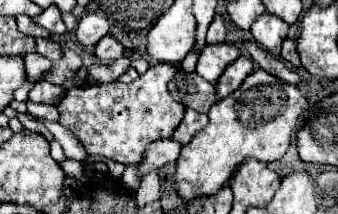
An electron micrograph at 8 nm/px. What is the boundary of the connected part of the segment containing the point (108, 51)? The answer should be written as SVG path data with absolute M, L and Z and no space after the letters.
M105 35L95 45L95 55L103 61L115 61L115 59L121 59L125 55L125 47L113 35Z

